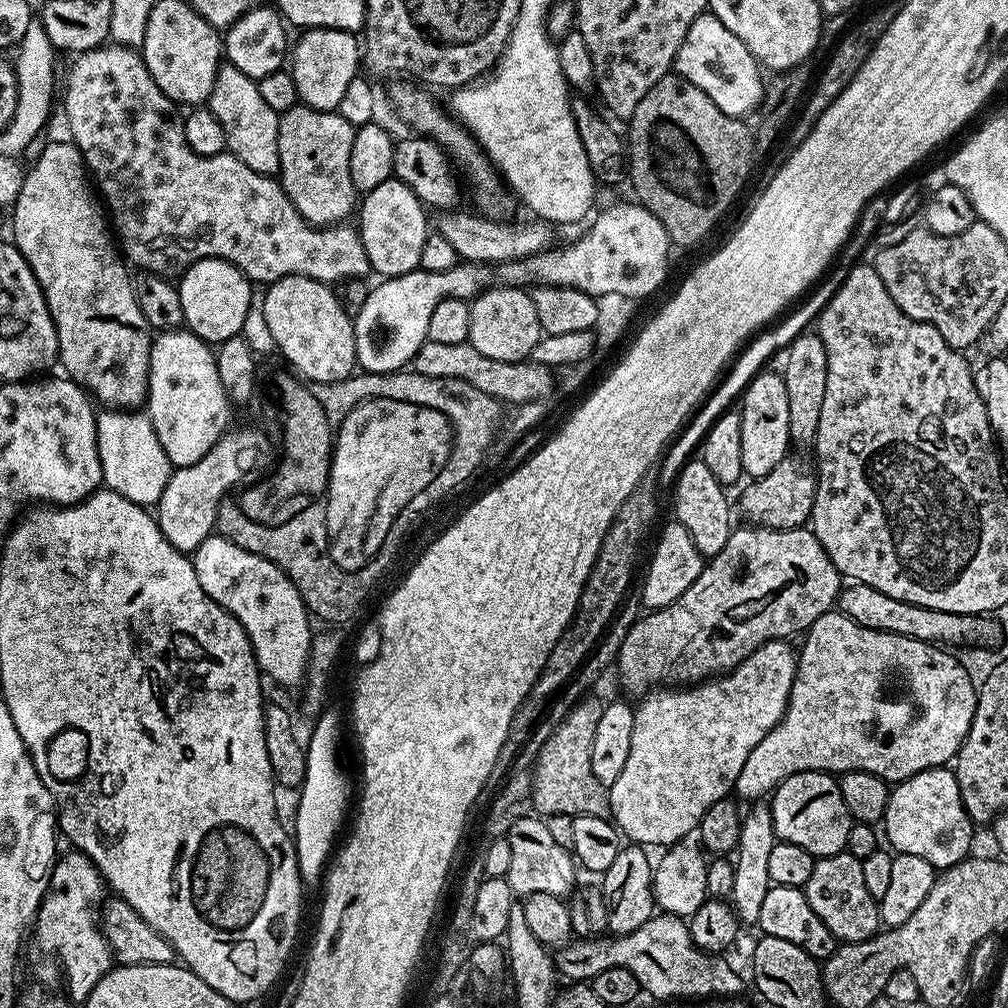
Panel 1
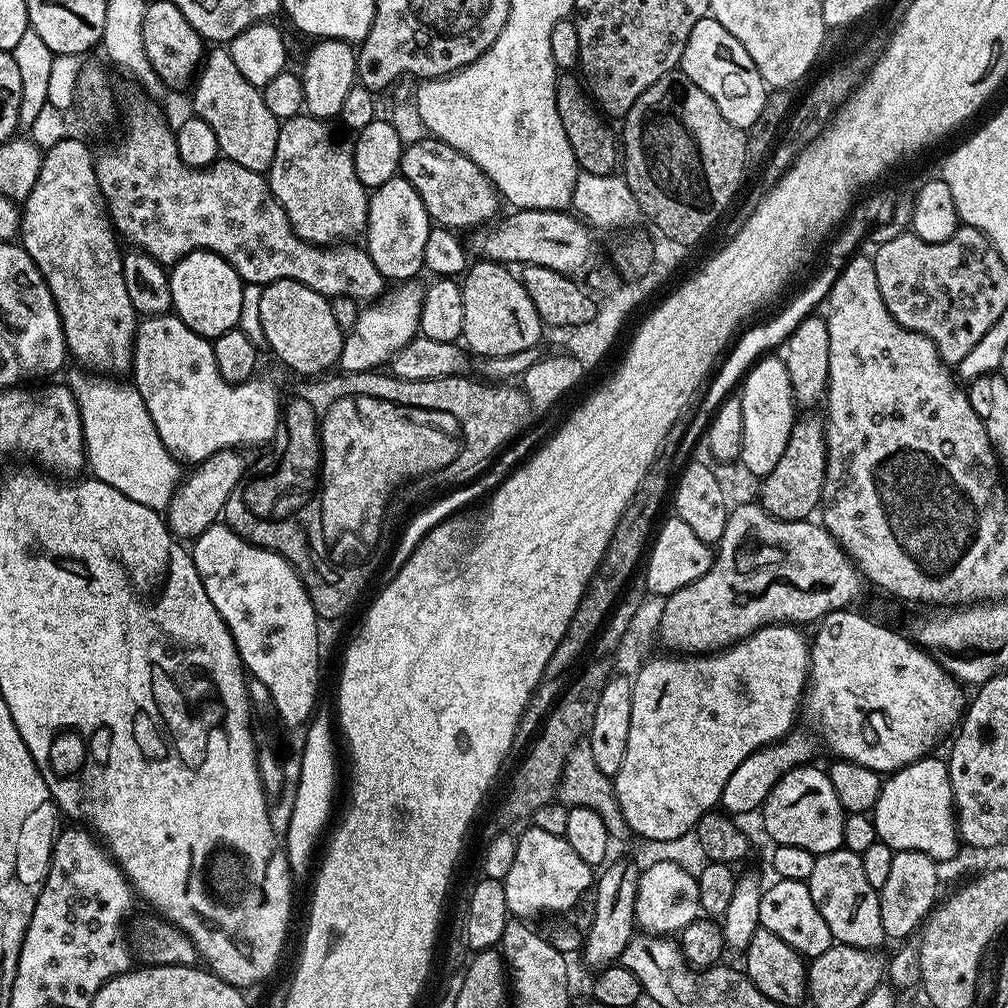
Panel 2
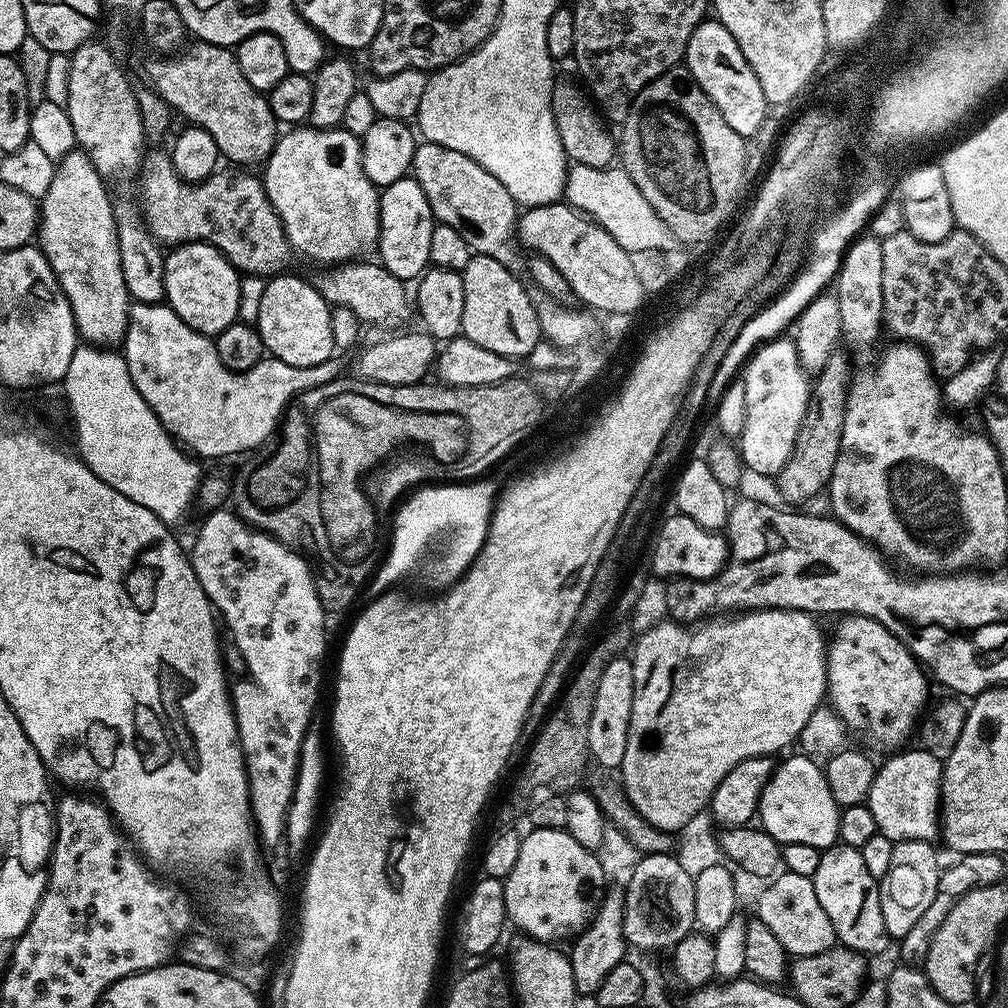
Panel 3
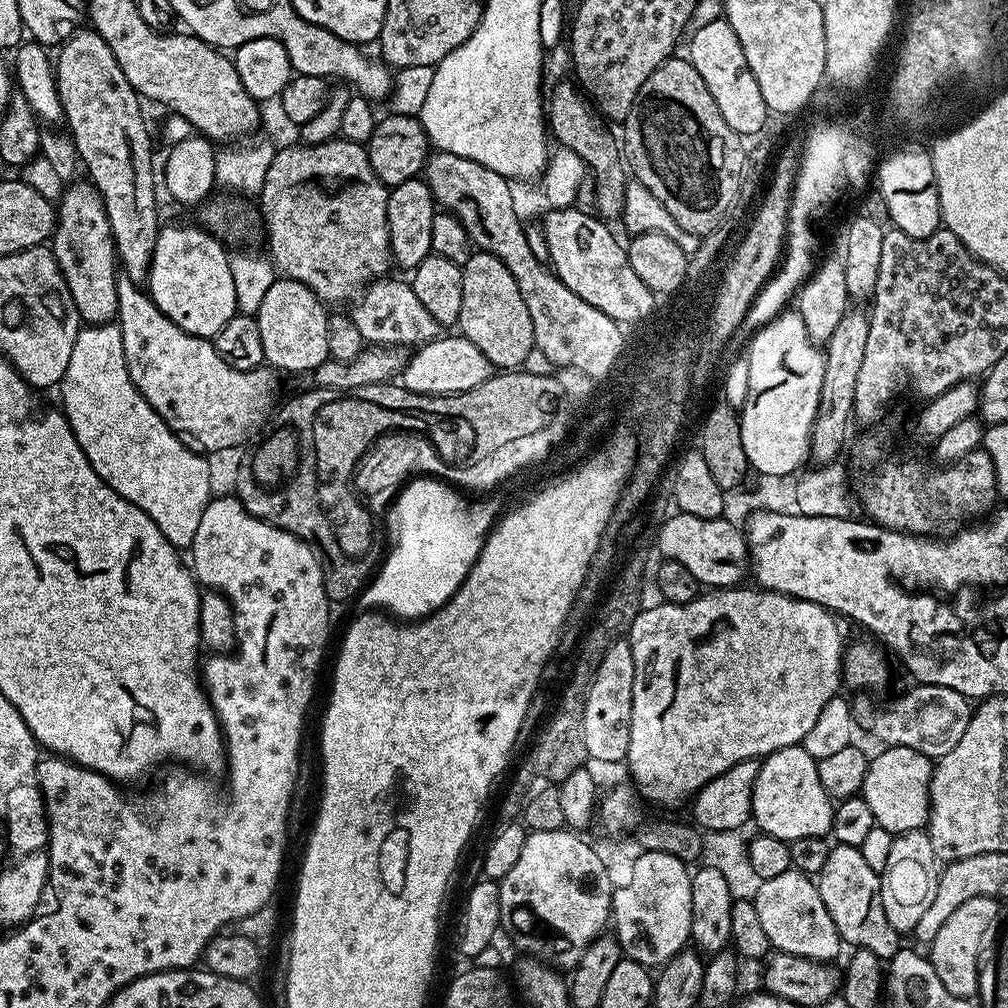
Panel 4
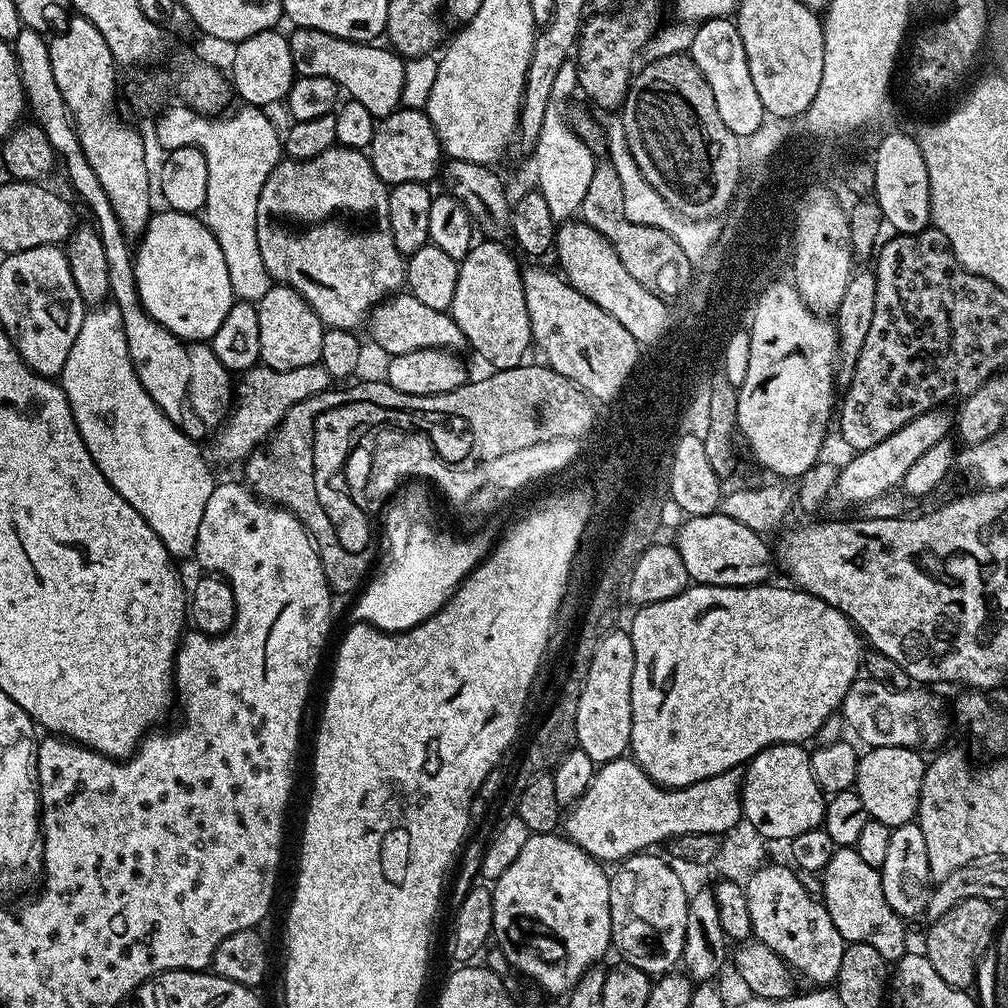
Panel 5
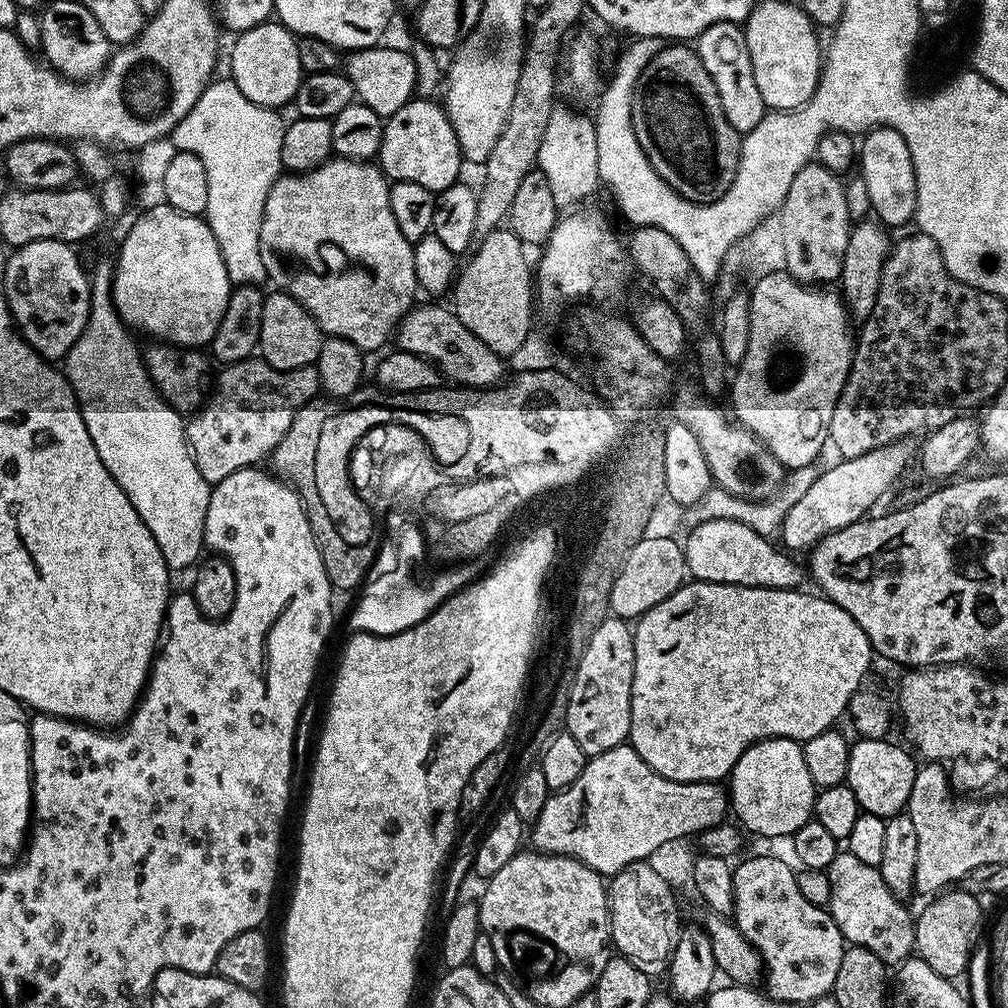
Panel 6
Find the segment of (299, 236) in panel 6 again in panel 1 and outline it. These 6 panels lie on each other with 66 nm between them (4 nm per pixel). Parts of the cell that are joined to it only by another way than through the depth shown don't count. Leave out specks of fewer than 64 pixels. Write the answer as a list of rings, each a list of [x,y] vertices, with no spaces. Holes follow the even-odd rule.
[[[297,102],[290,110],[280,113],[278,126],[278,158],[280,170],[278,179],[290,202],[302,214],[302,218],[317,226],[331,226],[349,218],[358,208],[358,193],[350,178],[350,150],[354,147],[355,126],[346,122],[339,111],[323,112]]]

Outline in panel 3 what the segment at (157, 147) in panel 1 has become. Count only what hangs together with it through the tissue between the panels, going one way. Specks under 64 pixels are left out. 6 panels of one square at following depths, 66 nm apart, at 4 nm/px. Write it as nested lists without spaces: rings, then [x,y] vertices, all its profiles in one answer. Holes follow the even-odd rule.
[[[149,151],[138,177],[138,211],[161,245],[209,244],[241,273],[265,278],[283,273],[294,253],[282,222],[268,200],[264,181],[259,175],[247,176],[244,170],[232,171],[236,172],[227,176],[223,170],[217,170],[200,184],[188,184],[174,170],[167,151]],[[361,258],[355,262],[325,267],[317,271],[320,273],[314,277],[315,286],[329,306],[346,306],[346,310],[354,310],[361,325],[373,324],[376,328],[388,328],[384,330],[399,329],[399,324],[414,312],[409,289],[407,292],[404,289],[407,288],[405,281],[394,278],[394,274],[387,272],[383,264],[368,262]]]

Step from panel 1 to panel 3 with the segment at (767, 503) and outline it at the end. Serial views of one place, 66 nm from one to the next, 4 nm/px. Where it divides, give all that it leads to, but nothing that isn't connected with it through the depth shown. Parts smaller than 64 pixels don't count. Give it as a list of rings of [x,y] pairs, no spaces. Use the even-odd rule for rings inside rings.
[[[837,350],[830,354],[830,362],[815,373],[810,384],[810,395],[802,426],[798,430],[792,457],[786,462],[775,482],[780,488],[782,500],[790,506],[804,506],[825,491],[834,462],[838,462],[838,450],[842,442],[842,422],[846,410],[848,385],[852,383],[854,364],[848,361],[849,353]]]

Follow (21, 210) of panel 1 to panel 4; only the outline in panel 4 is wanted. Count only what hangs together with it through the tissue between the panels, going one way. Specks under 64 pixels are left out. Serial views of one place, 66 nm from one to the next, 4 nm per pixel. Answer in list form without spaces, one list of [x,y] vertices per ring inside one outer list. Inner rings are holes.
[[[72,182],[63,190],[56,209],[56,231],[50,237],[52,256],[58,262],[62,274],[66,278],[66,286],[70,286],[70,294],[74,298],[74,306],[78,310],[81,321],[85,325],[107,324],[116,320],[118,310],[118,257],[116,243],[112,237],[110,218],[104,209],[100,193],[90,182]]]

